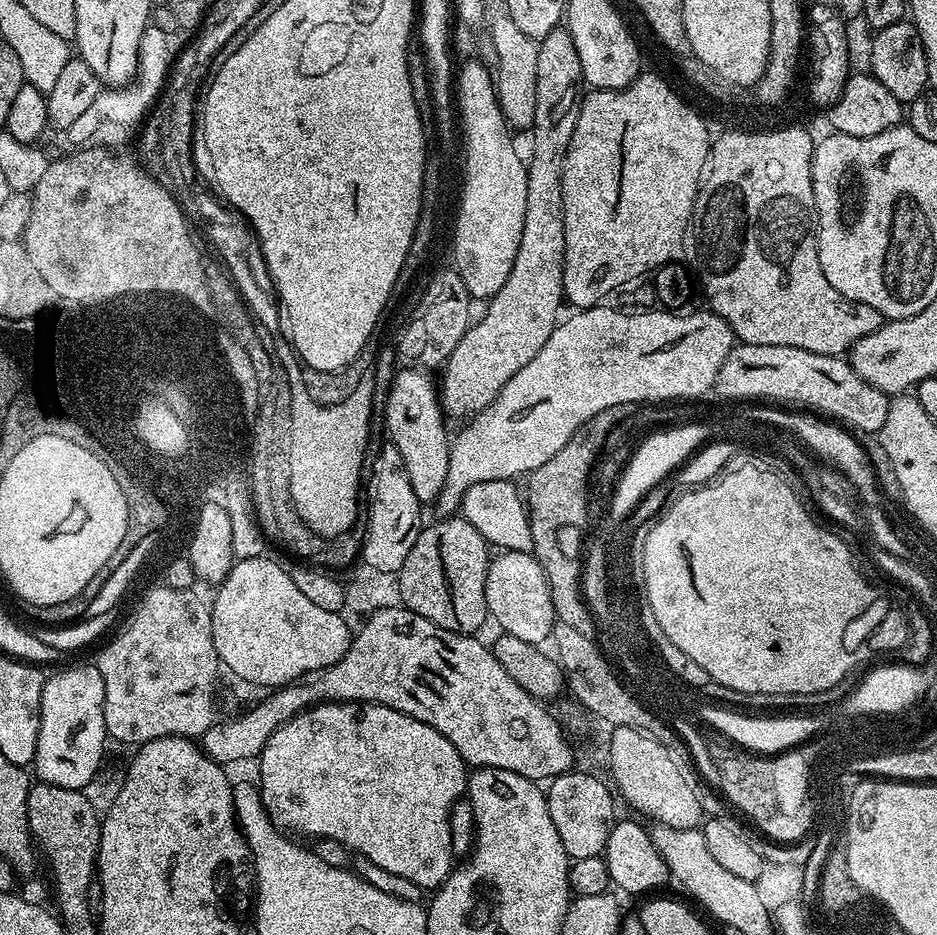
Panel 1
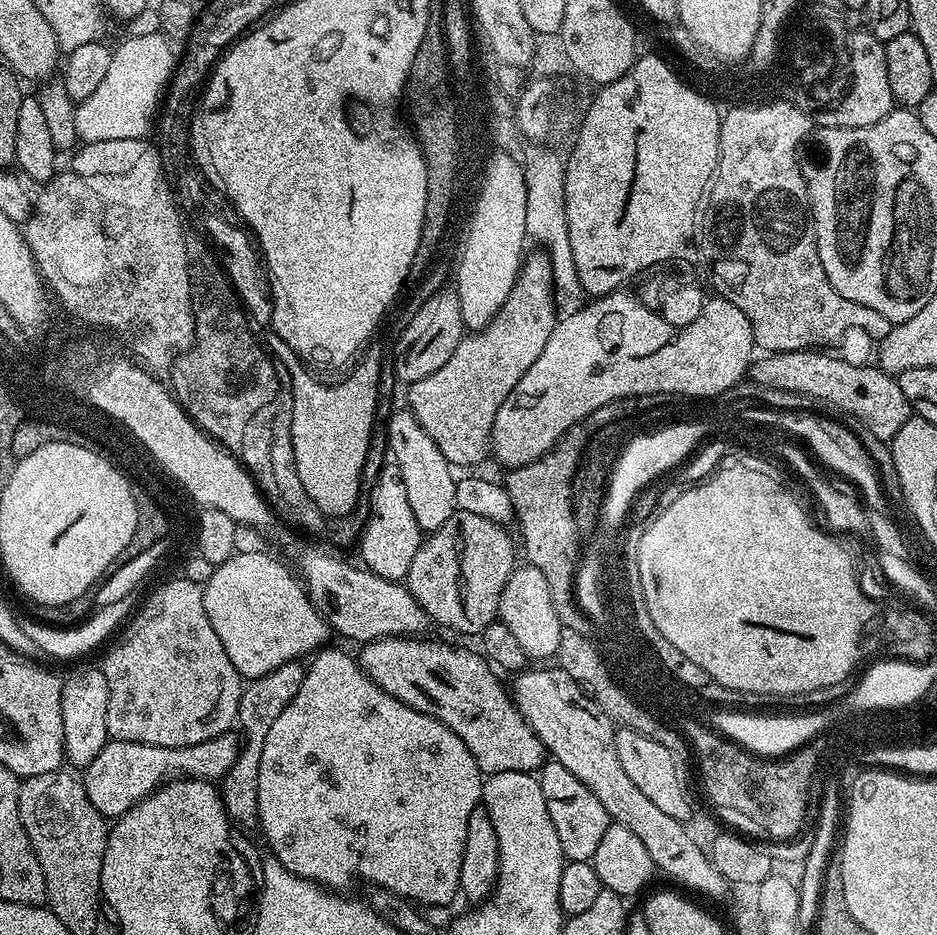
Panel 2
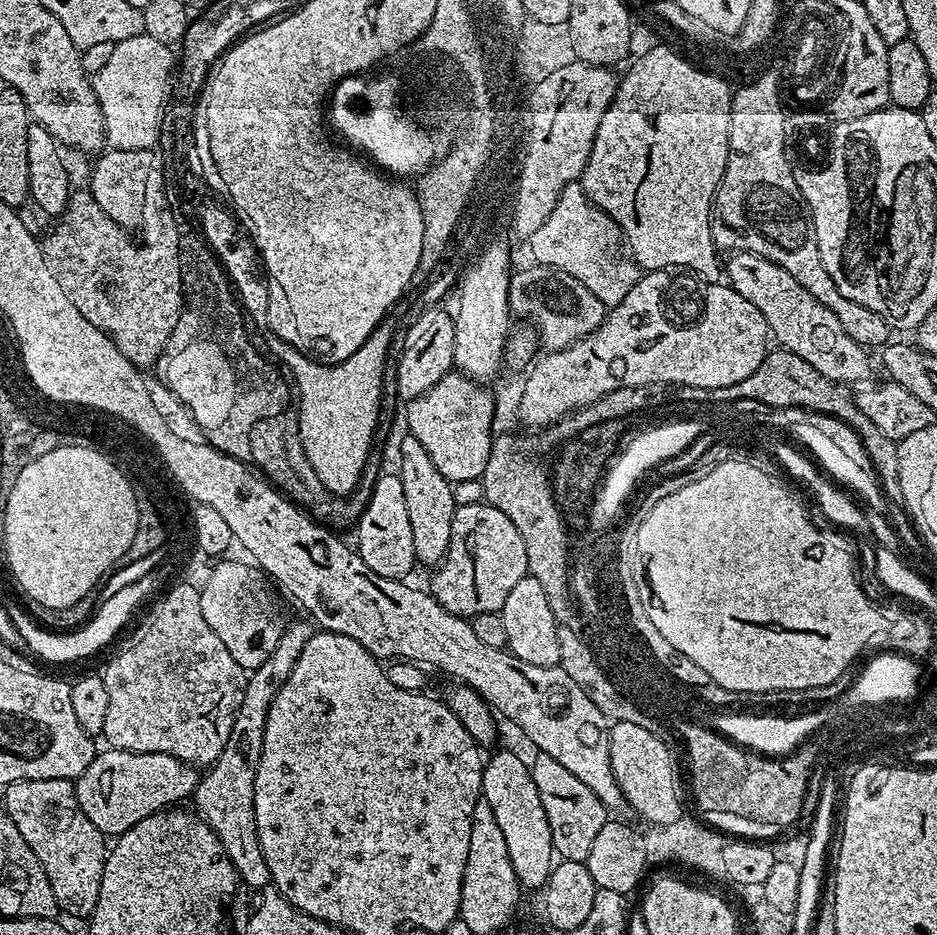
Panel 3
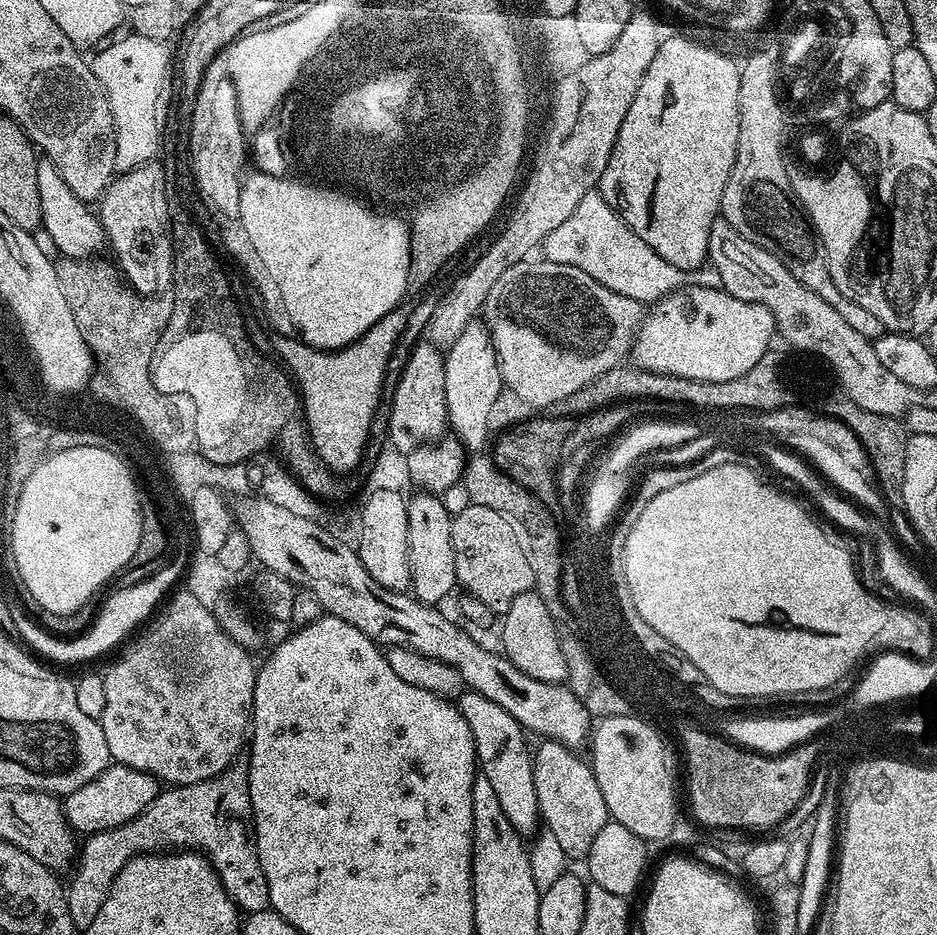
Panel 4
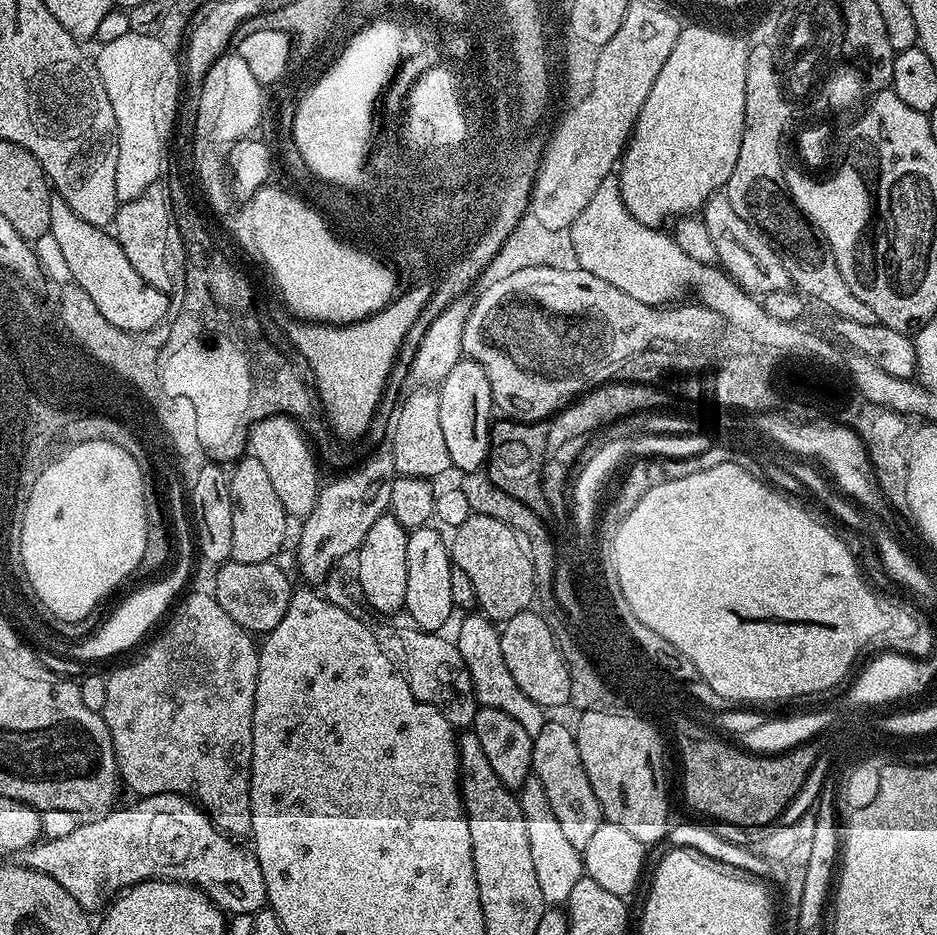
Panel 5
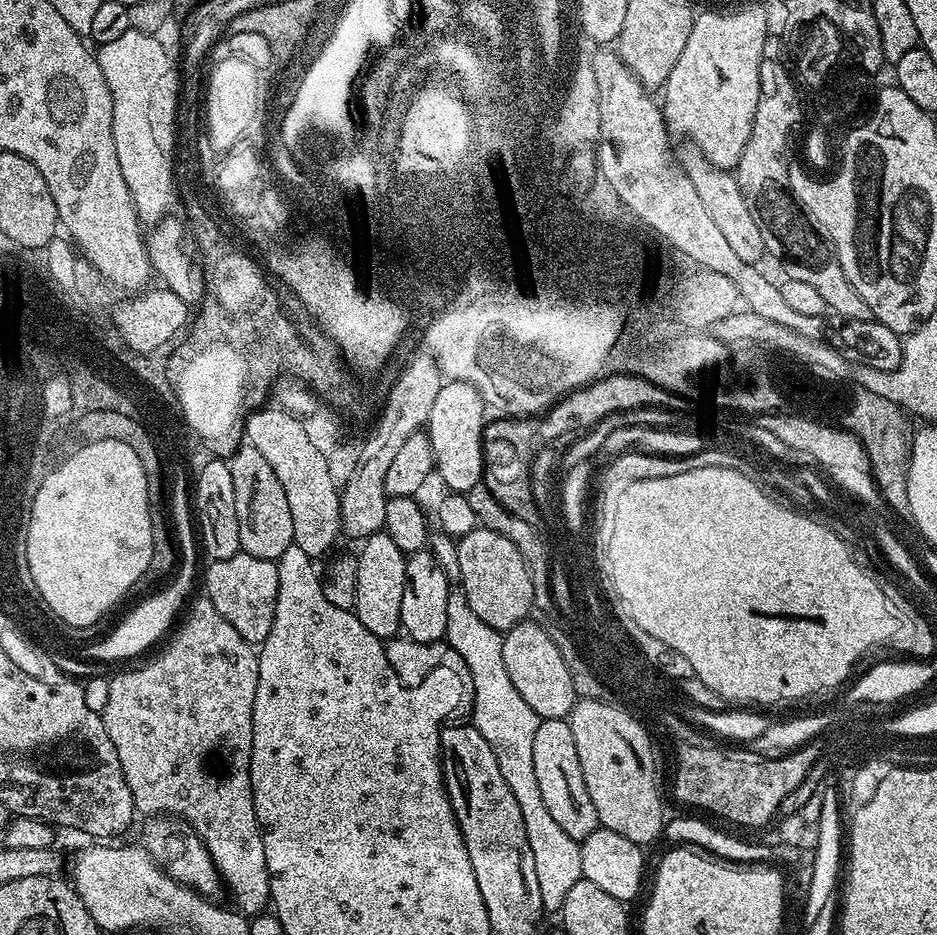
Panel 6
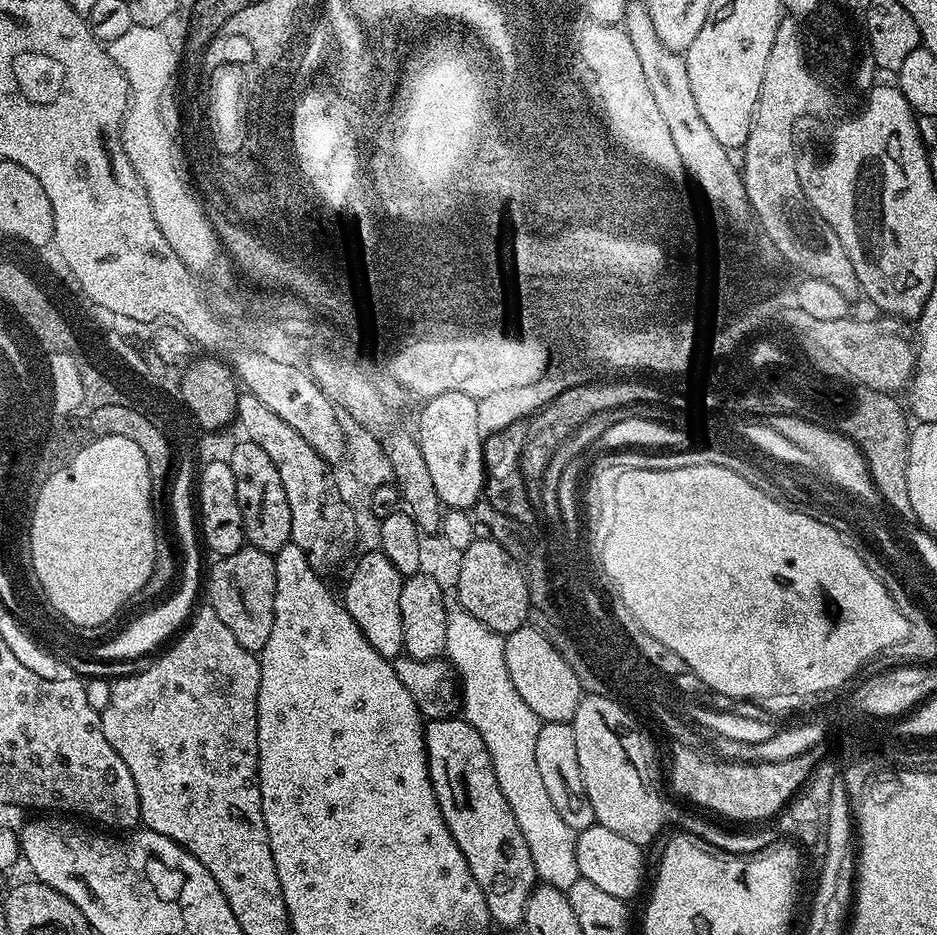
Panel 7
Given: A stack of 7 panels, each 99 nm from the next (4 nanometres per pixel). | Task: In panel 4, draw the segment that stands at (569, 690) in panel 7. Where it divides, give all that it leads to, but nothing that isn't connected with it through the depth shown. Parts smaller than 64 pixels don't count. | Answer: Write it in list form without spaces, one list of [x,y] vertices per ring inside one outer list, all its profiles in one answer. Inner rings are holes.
[[[536,591],[523,592],[510,602],[508,611],[503,613],[504,620],[504,648],[503,655],[507,656],[522,674],[530,674],[530,678],[538,678],[538,682],[563,684],[568,679],[566,659],[559,644],[559,635],[556,632],[555,620],[546,610],[546,605]]]

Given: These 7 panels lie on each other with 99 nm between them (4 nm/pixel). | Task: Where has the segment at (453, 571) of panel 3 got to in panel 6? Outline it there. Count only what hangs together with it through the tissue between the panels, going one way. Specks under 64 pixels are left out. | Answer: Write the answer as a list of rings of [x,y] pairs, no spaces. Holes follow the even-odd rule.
[[[481,526],[474,527],[466,535],[459,537],[456,545],[458,546],[458,567],[462,570],[459,587],[463,591],[466,602],[470,602],[470,610],[474,610],[474,614],[478,614],[478,618],[482,618],[486,626],[495,628],[501,634],[516,624],[525,623],[529,619],[533,587],[528,564],[519,552],[518,546],[510,538]]]

